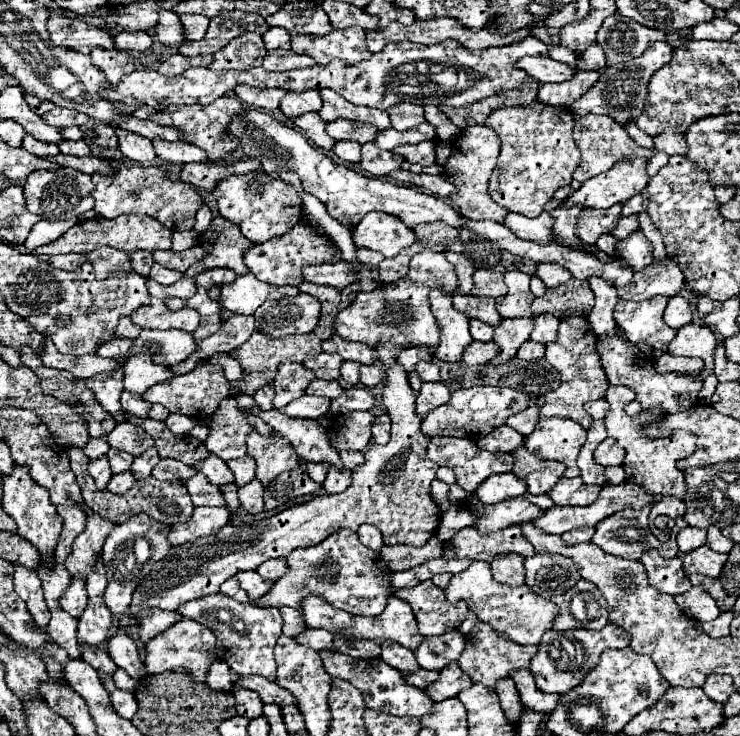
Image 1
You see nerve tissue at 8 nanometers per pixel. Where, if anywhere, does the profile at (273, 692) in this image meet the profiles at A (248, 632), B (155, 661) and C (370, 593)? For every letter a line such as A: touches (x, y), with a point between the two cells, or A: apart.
A: touches (258, 675)
B: apart
C: apart

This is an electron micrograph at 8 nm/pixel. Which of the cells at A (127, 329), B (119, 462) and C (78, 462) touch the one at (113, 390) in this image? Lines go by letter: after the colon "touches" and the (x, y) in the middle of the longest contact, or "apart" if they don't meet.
A: apart
B: apart
C: apart

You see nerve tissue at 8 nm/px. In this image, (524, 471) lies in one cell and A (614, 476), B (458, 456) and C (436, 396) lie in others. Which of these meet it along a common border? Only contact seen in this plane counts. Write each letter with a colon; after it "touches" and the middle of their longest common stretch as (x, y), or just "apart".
A: apart
B: touches (512, 461)
C: apart

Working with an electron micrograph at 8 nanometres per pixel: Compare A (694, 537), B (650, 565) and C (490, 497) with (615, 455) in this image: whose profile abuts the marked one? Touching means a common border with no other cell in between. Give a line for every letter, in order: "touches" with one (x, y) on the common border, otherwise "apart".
A: apart
B: apart
C: apart

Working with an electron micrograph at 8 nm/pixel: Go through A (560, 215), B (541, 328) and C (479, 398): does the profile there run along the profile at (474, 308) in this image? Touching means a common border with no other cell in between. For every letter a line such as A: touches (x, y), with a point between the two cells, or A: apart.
A: apart
B: apart
C: apart

